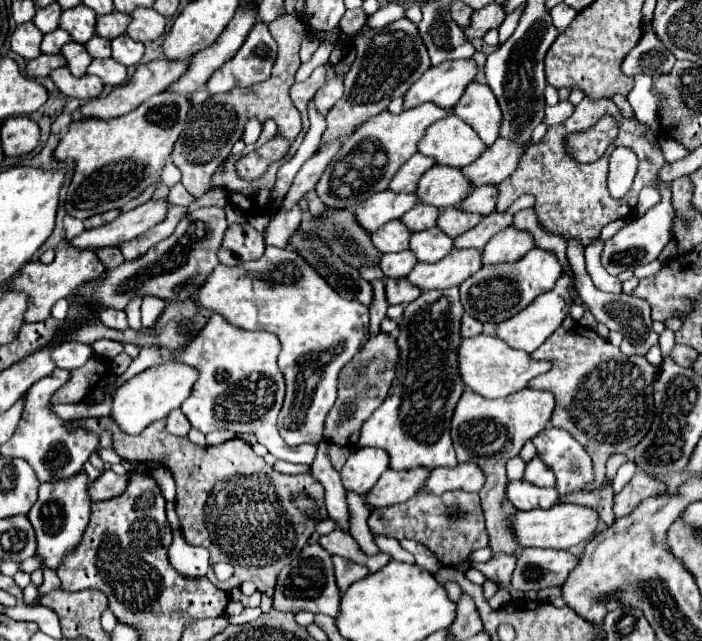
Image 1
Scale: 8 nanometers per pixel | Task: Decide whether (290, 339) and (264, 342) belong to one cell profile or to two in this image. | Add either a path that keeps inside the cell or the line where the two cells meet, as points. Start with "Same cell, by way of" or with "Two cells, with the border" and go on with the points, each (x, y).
Two cells, with the border (218, 314), (227, 322), (245, 330), (272, 332), (279, 337), (282, 350), (278, 357), (278, 365), (285, 377), (285, 395)

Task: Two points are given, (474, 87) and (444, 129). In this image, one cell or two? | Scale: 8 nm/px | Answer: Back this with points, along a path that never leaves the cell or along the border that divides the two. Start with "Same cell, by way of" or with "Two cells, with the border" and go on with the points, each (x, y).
Two cells, with the border (454, 113), (459, 118), (465, 120), (467, 124), (470, 124), (479, 135), (479, 138), (488, 147)

